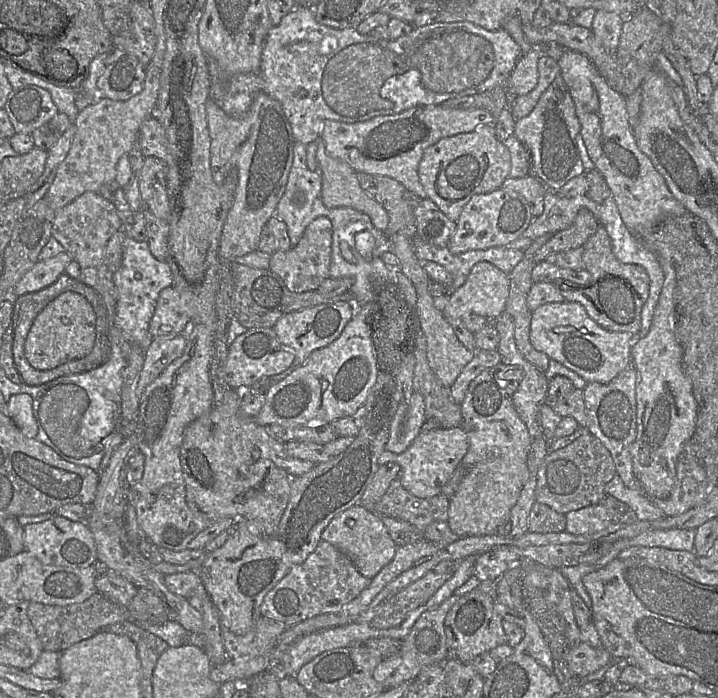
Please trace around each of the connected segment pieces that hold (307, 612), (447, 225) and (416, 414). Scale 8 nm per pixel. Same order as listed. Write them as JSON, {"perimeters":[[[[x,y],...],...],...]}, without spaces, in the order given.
{"perimeters":[[[[321,540],[315,551],[302,564],[294,566],[265,596],[260,607],[261,616],[282,622],[287,628],[318,615],[339,613],[370,581],[344,553]]],[[[429,198],[421,199],[414,216],[416,236],[436,247],[446,247],[457,228]]],[[[414,392],[407,402],[399,403],[390,423],[385,449],[395,454],[404,452],[421,432],[425,420],[424,398]]]]}

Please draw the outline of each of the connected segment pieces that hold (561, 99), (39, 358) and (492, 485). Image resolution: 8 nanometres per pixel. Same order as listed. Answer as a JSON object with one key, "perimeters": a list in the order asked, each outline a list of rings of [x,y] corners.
{"perimeters":[[[[560,73],[540,96],[531,113],[516,121],[513,134],[530,154],[530,174],[537,177],[548,190],[555,191],[571,178],[585,173],[576,144],[580,129],[574,101]]],[[[68,291],[52,300],[34,319],[24,344],[24,354],[36,370],[50,370],[87,356],[96,340],[96,315],[82,295]]],[[[500,362],[481,372],[470,383],[460,405],[461,427],[469,442],[469,450],[461,464],[468,471],[449,499],[447,520],[451,532],[460,538],[496,534],[529,479],[530,435],[512,400],[523,376],[520,367]]]]}

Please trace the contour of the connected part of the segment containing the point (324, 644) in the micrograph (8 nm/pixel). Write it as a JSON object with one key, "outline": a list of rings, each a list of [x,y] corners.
{"outline":[[[425,605],[412,610],[402,624],[394,628],[377,629],[372,627],[370,623],[350,623],[345,626],[330,628],[301,637],[290,646],[288,651],[280,659],[280,663],[273,663],[268,670],[276,672],[280,681],[281,677],[295,676],[304,665],[327,651],[343,647],[363,645],[367,640],[372,638],[387,637],[403,640],[410,633],[416,621],[425,611],[427,611]]]}

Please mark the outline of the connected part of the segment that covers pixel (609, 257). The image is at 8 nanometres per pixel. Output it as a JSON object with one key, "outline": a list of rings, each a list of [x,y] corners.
{"outline":[[[598,224],[596,232],[582,246],[583,268],[591,275],[591,280],[585,284],[573,283],[566,280],[556,280],[555,287],[565,301],[578,302],[586,310],[587,314],[602,328],[608,331],[628,332],[637,335],[641,325],[641,311],[649,294],[649,276],[645,269],[636,264],[620,262],[613,254],[611,239],[606,228]]]}

